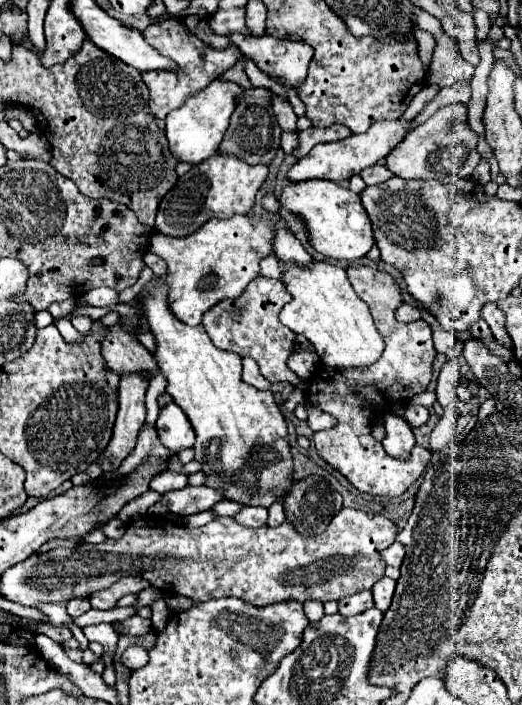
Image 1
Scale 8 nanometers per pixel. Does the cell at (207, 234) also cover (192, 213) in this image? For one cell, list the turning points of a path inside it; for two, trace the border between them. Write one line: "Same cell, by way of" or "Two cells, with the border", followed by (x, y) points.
Two cells, with the border (157, 232), (172, 237), (186, 237), (186, 235), (191, 235), (202, 225), (205, 225), (211, 218), (229, 219), (234, 215), (248, 214)

